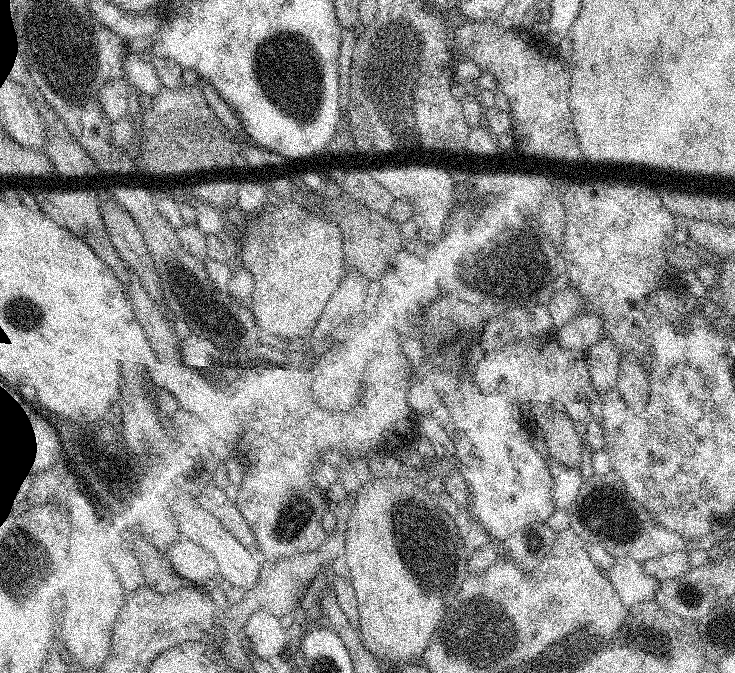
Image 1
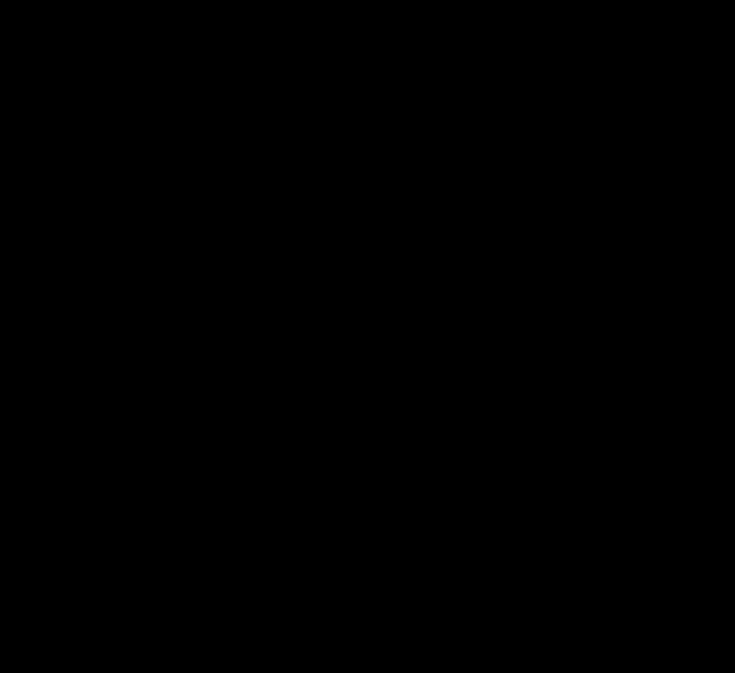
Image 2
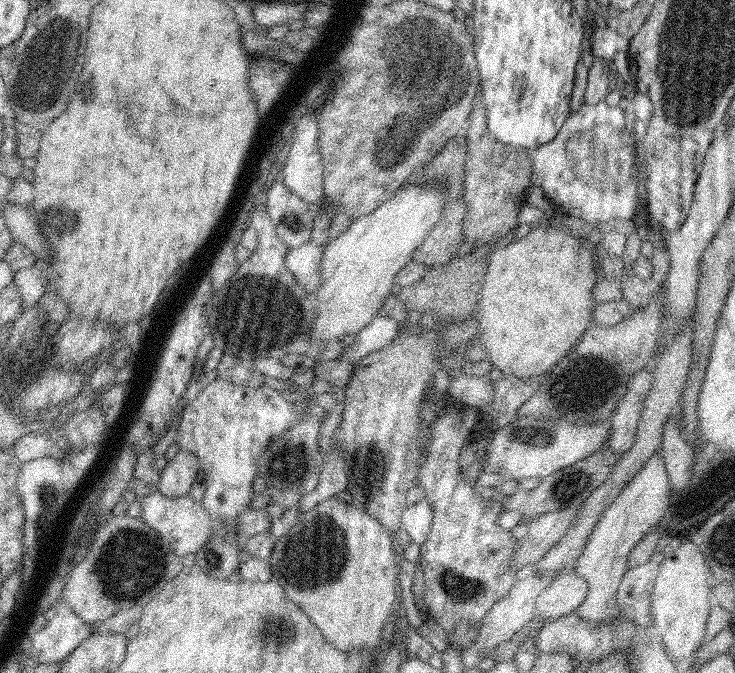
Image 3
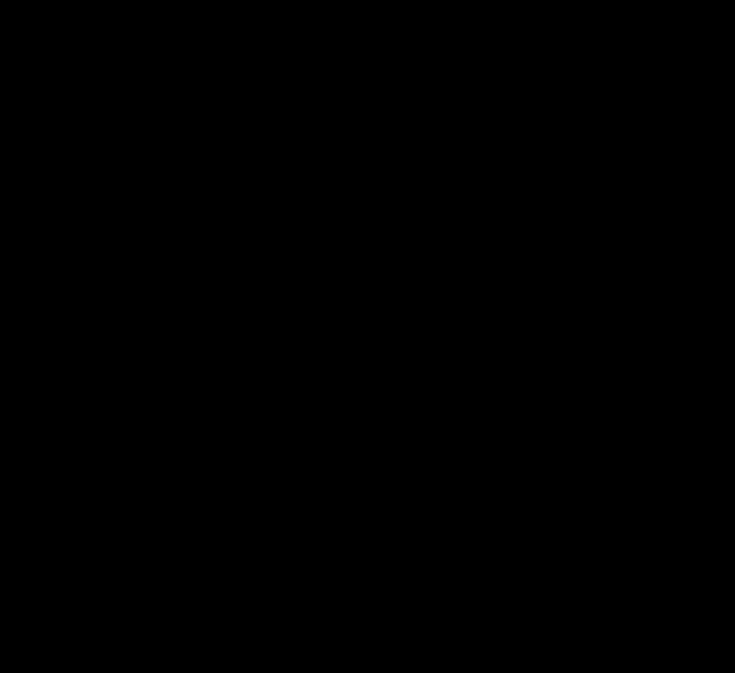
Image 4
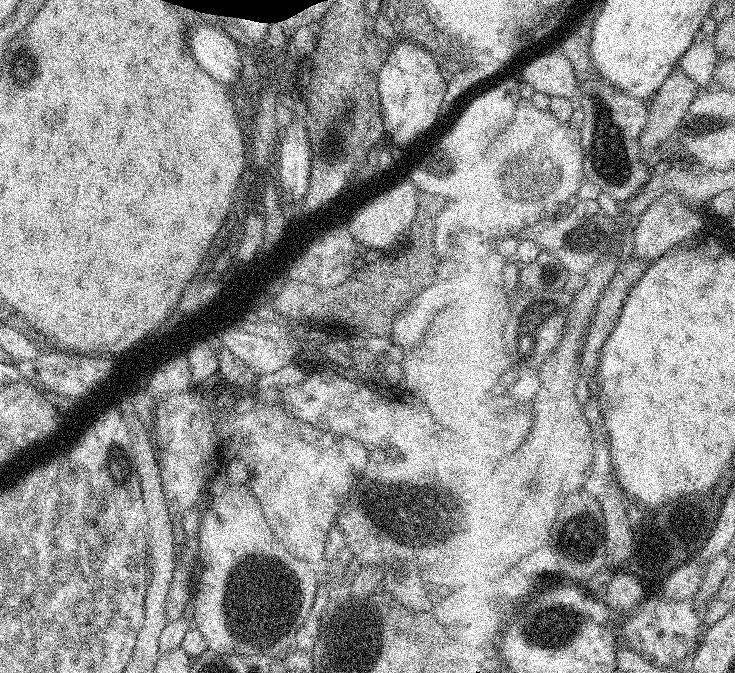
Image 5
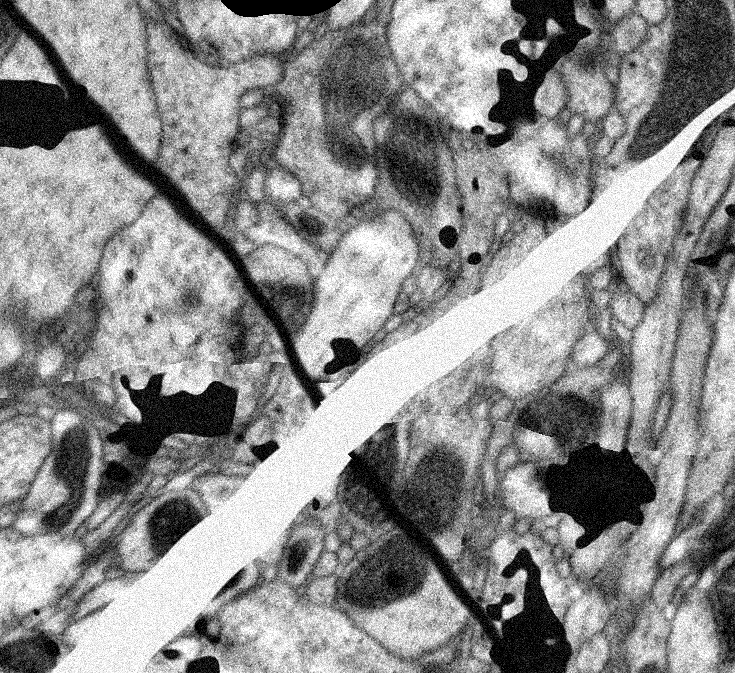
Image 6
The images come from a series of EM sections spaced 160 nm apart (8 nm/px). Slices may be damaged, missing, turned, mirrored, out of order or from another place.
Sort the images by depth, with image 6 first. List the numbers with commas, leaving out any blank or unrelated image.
6, 3, 1, 5

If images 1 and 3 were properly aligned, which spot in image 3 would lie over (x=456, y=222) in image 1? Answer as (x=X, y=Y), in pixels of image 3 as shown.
(x=322, y=296)

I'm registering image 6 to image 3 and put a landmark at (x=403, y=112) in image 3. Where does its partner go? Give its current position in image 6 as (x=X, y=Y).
(x=346, y=125)

